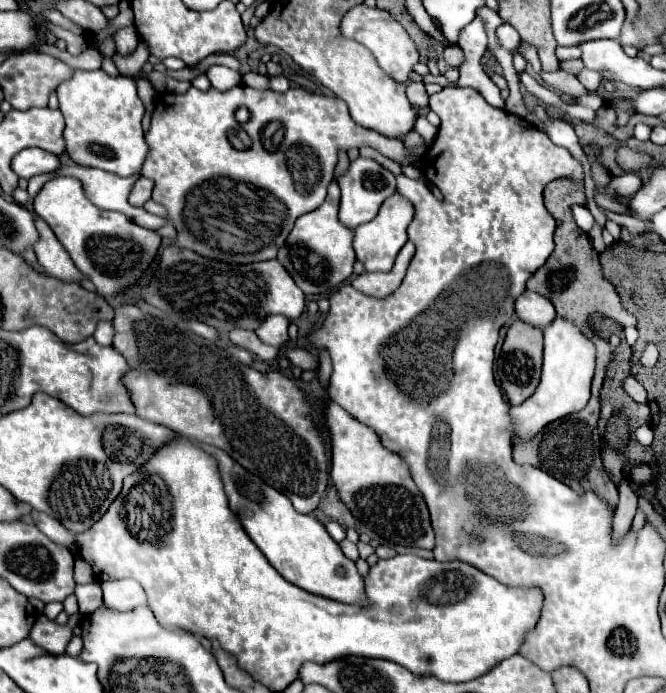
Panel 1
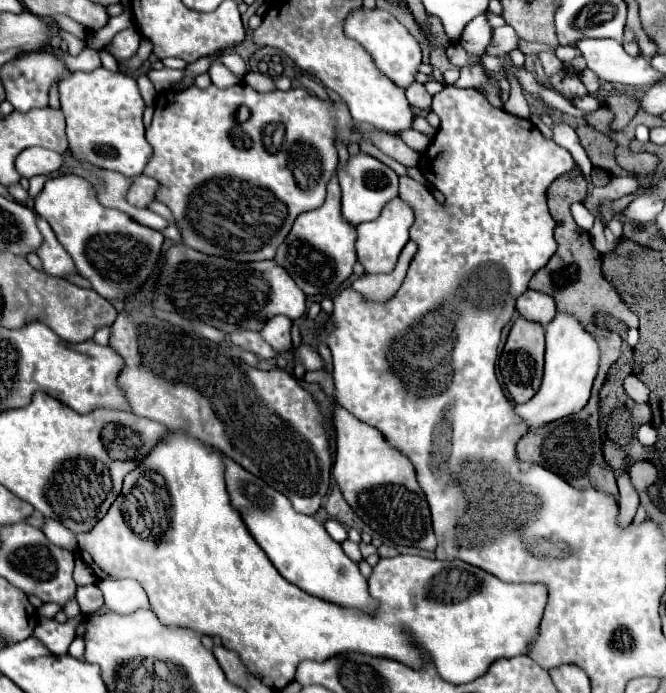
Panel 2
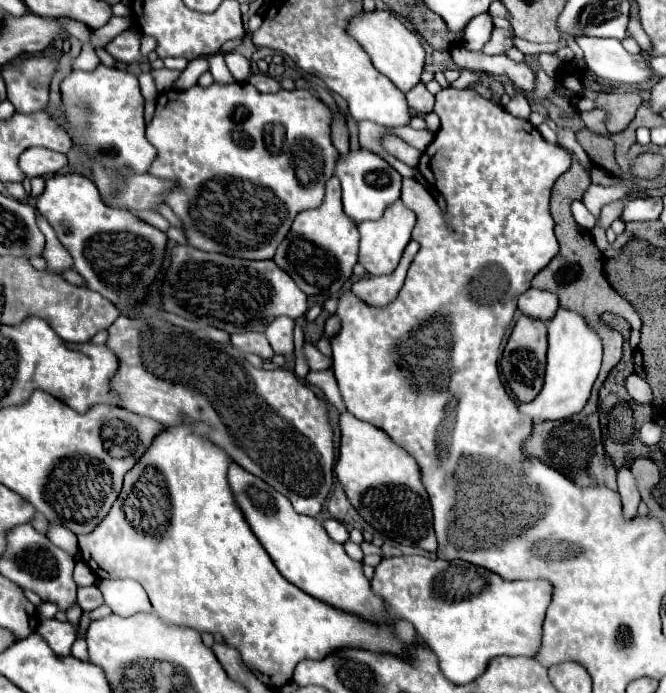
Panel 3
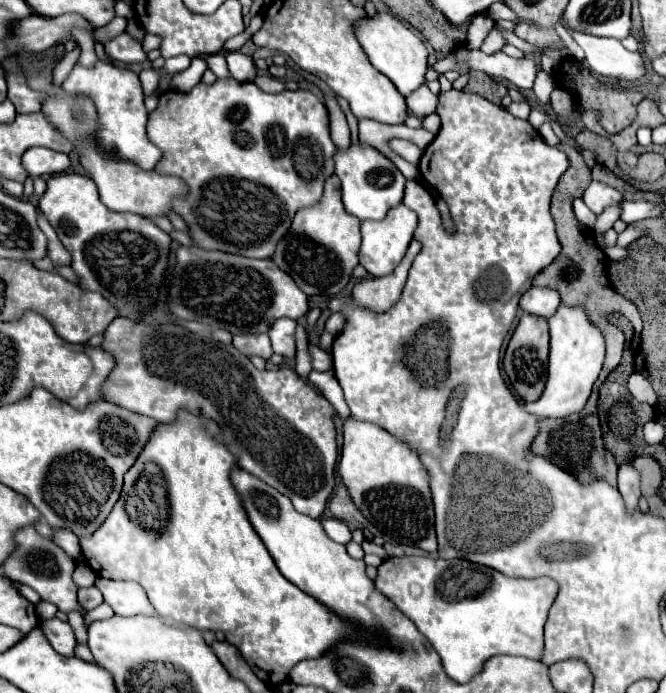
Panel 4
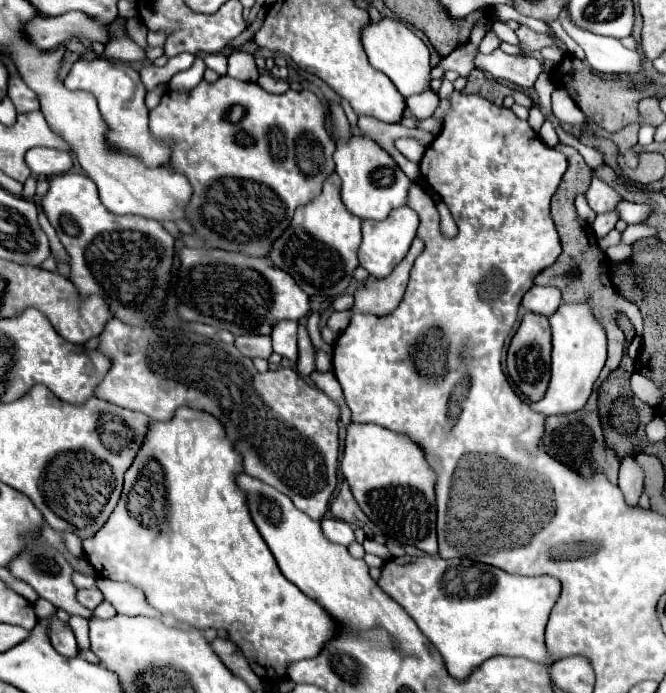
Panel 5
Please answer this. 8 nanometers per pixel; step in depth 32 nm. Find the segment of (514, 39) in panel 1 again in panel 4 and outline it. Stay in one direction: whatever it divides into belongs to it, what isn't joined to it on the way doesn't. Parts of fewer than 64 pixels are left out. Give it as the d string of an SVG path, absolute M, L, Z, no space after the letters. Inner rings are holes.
M494 28L494 30L488 34L488 38L484 40L484 44L482 44L480 50L482 50L484 54L496 54L496 52L500 52L506 44L508 44L508 42L506 42L506 38L502 36L502 32Z

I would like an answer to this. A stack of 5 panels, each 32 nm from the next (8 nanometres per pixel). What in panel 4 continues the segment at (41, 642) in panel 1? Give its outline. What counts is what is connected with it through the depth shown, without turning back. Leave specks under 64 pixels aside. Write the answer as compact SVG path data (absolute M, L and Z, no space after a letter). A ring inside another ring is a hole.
M50 618L50 620L42 620L40 624L44 636L48 638L50 646L62 654L62 656L74 656L74 644L76 644L76 638L74 638L74 630L68 622L62 622L58 618Z

